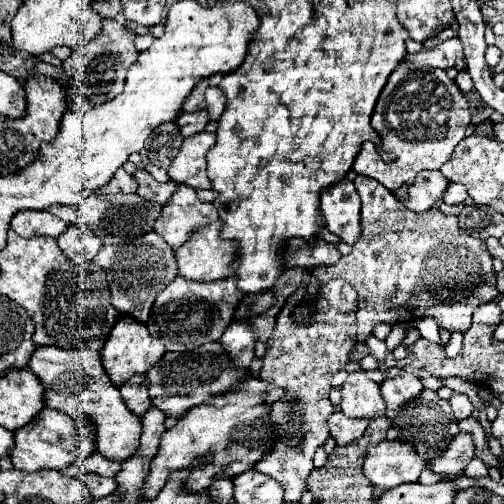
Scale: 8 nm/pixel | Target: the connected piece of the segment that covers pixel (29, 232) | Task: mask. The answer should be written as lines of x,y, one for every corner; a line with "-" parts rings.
22,211
12,217
10,227
20,237
60,237
66,231
66,223
48,211

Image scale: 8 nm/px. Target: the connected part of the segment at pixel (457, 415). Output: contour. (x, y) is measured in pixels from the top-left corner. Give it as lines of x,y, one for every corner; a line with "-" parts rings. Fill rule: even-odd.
454,393
452,399
450,399
450,405
452,405
452,413
454,413
454,419
456,421
462,421
462,419
470,419
472,417
474,405
470,403
470,399
466,395

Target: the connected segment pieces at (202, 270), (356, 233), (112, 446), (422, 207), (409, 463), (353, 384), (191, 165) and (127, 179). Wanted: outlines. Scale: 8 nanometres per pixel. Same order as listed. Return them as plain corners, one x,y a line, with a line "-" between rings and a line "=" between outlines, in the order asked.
216,221
216,223
206,225
204,229
198,229
196,233
192,233
192,239
188,239
182,247
178,247
174,251
178,273
182,277
192,279
192,281
218,281
218,279
234,275
234,271
236,271
234,257
236,257
236,249
238,247
232,241
218,239
220,227
222,227
222,223
=
344,179
326,189
322,193
320,213
326,221
326,227
344,243
354,245
360,239
360,195
356,193
352,181
=
38,347
30,361
28,361
28,369
40,379
40,383
44,385
44,403
56,411
64,411
66,415
70,415
76,423
80,423
82,419
88,419
94,423
96,427
96,451
100,455
104,455
106,459
112,461
124,461
128,459
138,443
140,443
140,431
142,431
142,423
140,417
132,415
126,407
126,403
120,399
120,391
112,385
112,381
108,379
102,363
100,363
100,353
98,351
90,351
90,349
60,349
60,347
=
420,171
410,187
400,191
400,201
412,211
428,211
444,197
450,181
440,171
=
384,439
378,445
370,445
364,459
364,475
378,491
418,481
424,467
426,457
418,455
414,445
400,439
=
364,369
350,373
340,389
340,411
348,417
376,419
386,413
386,403
380,393
380,385
366,377
=
202,131
182,141
176,159
168,167
168,175
174,183
184,183
194,189
210,189
206,175
206,153
214,147
216,135
=
118,169
114,173
114,177
104,185
100,187
98,191
100,193
134,193
138,187
136,187
136,181
132,175
128,175
124,169

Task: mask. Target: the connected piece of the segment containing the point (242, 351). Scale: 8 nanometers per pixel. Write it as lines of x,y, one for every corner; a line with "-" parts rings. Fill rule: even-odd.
232,323
222,339
220,339
224,351
232,357
234,365
240,367
240,369
248,369
250,367
250,361
254,359
254,345
256,345
256,339
254,339
254,331
248,323

